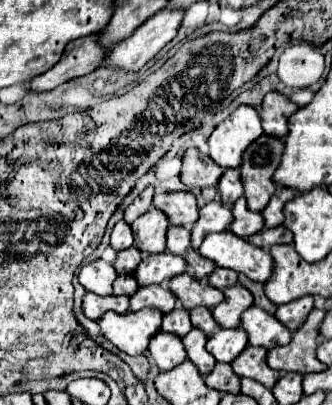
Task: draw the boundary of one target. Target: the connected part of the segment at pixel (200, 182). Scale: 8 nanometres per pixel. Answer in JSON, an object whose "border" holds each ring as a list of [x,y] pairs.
{"border":[[[188,149],[184,153],[184,165],[180,171],[180,179],[192,187],[214,187],[222,177],[222,167],[216,165],[210,157],[202,157],[198,149]]]}

